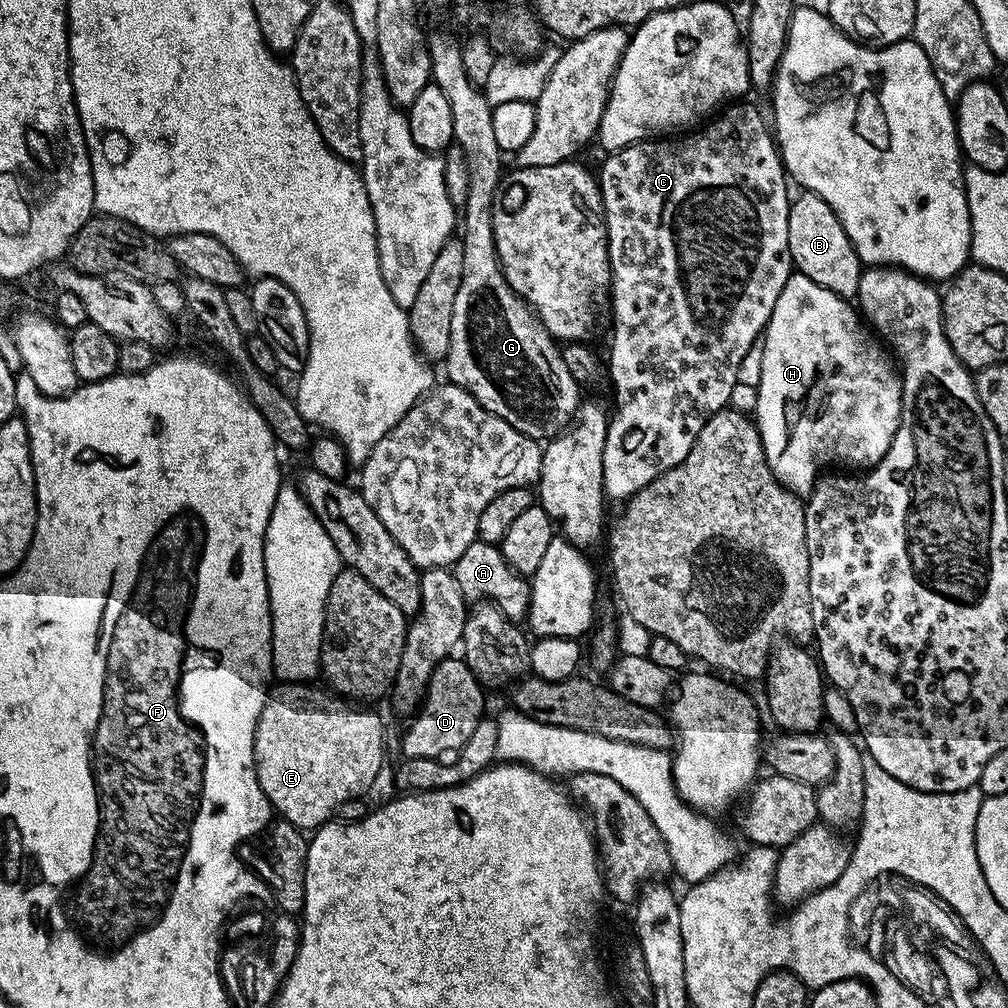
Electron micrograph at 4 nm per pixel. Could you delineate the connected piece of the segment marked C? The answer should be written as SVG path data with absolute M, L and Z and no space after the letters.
M748 104L742 105L741 108L732 107L736 106L725 107L719 115L709 119L699 130L692 130L675 138L642 140L638 144L619 148L607 157L608 161L601 166L600 172L598 171L600 197L604 200L604 224L608 227L609 260L612 263L610 289L612 345L608 348L606 376L612 379L612 388L616 391L616 409L611 409L610 412L606 446L602 458L604 495L609 501L627 502L635 492L654 482L654 478L678 466L678 462L682 462L682 458L690 454L702 426L706 426L706 422L713 414L729 407L731 400L728 399L736 388L736 375L739 374L748 351L752 347L753 349L757 347L764 327L768 324L770 314L774 310L774 302L778 302L778 294L782 294L782 286L786 286L794 271L788 245L790 180L784 171L780 149L770 131L766 116L764 121L763 114Z

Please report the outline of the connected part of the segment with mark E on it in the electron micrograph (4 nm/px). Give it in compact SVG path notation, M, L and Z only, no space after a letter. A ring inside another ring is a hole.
M308 682L277 683L264 699L254 738L256 777L266 798L283 819L301 830L319 828L333 819L342 802L363 797L384 764L384 724L379 714L367 712L367 707L357 706L323 687L312 687L316 686Z

